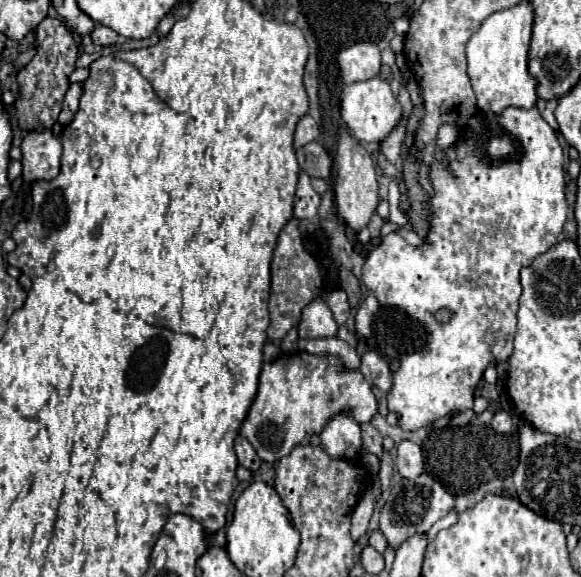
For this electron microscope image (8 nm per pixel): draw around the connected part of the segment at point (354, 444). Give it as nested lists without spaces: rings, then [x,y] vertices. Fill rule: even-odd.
[[[338,412],[324,426],[322,446],[330,456],[336,458],[354,458],[360,452],[360,424],[354,420],[350,412]]]

